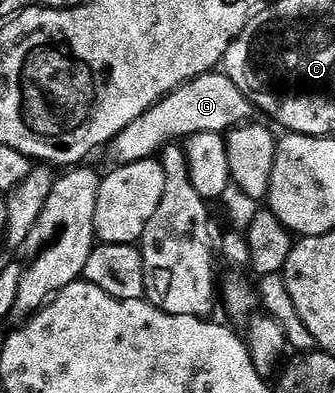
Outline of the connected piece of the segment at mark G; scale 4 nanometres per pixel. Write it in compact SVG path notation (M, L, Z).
M208 73L181 84L176 91L171 91L165 98L153 104L148 111L141 113L141 117L137 117L137 121L133 121L133 125L121 129L121 133L117 133L117 137L111 140L109 152L111 151L112 157L116 159L114 162L119 165L136 163L142 159L153 159L162 152L164 147L174 144L176 141L186 140L189 135L226 133L231 128L248 122L252 118L251 114L253 114L251 101L245 97L245 93L241 93L241 89L237 89L237 85L233 85L233 81L229 81L227 75Z

